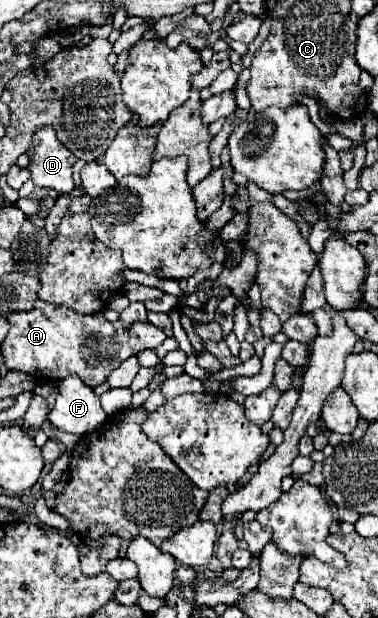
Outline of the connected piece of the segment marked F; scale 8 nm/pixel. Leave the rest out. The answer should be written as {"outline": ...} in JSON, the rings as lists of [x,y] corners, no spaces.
{"outline":[[[69,375],[59,383],[59,395],[49,421],[65,433],[87,435],[103,425],[107,413],[101,407],[99,395],[87,387],[79,375]]]}

